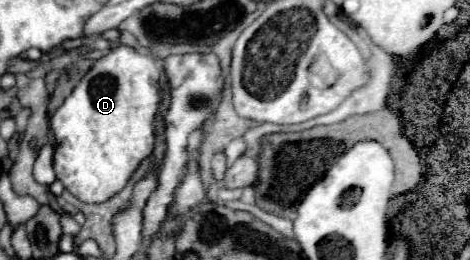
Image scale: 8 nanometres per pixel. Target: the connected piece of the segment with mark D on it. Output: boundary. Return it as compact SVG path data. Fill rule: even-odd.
M121 44L93 64L61 108L51 116L57 180L81 202L101 204L111 200L153 152L159 80L161 66L151 56Z

